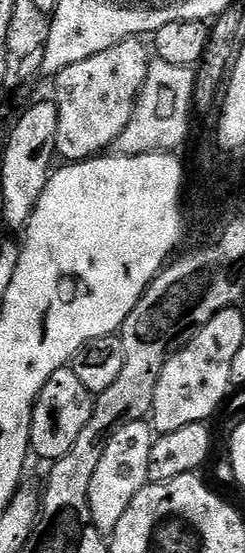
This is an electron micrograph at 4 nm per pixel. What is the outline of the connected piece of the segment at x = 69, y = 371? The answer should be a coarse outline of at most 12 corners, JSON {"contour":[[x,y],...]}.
{"contour":[[71,366],[33,403],[29,446],[56,462],[75,446],[95,396]]}

